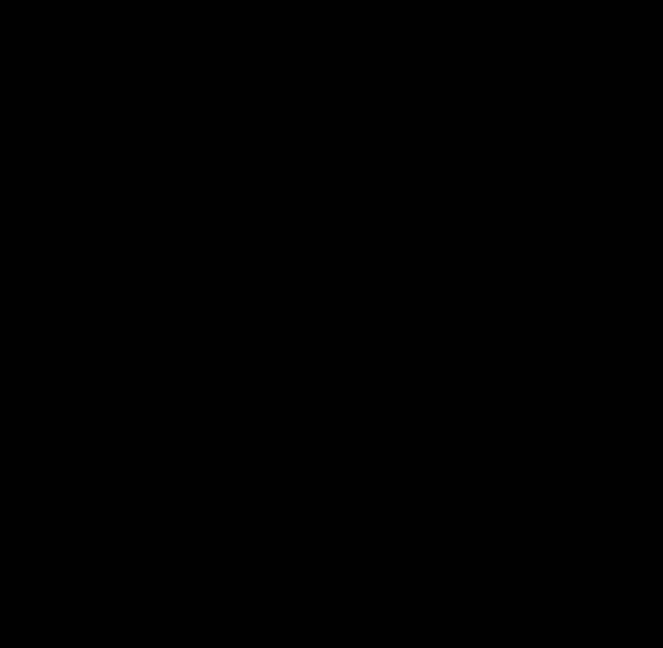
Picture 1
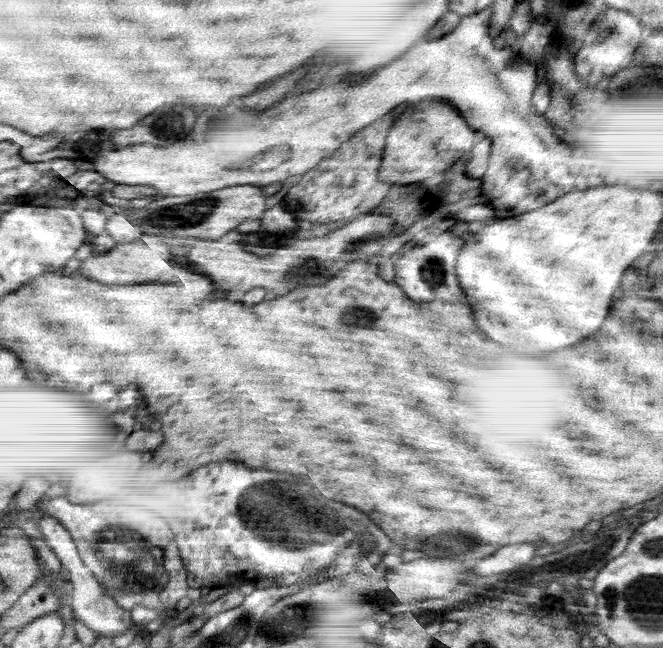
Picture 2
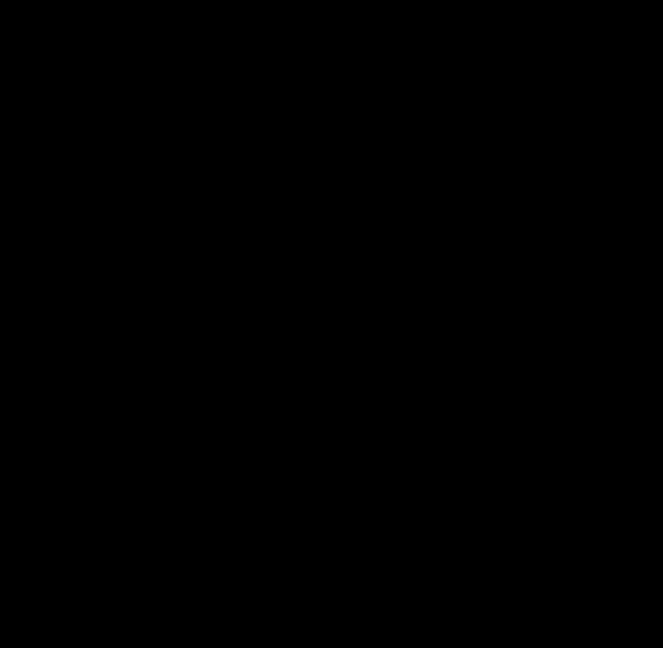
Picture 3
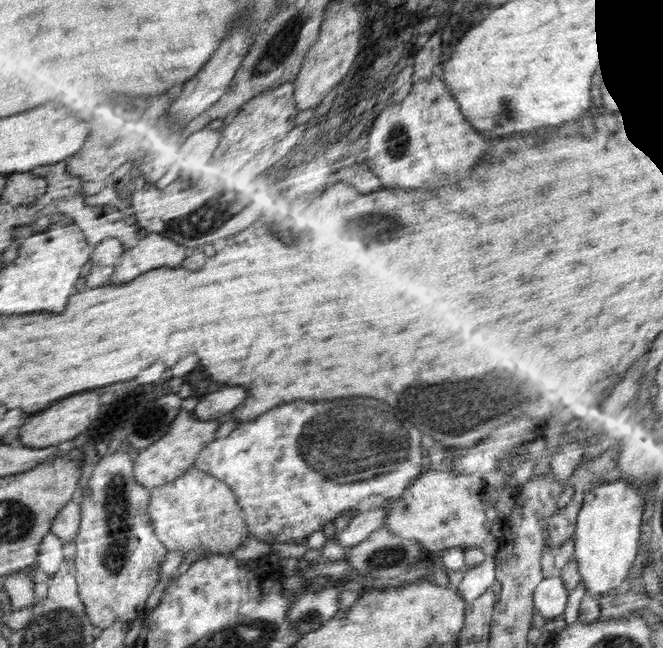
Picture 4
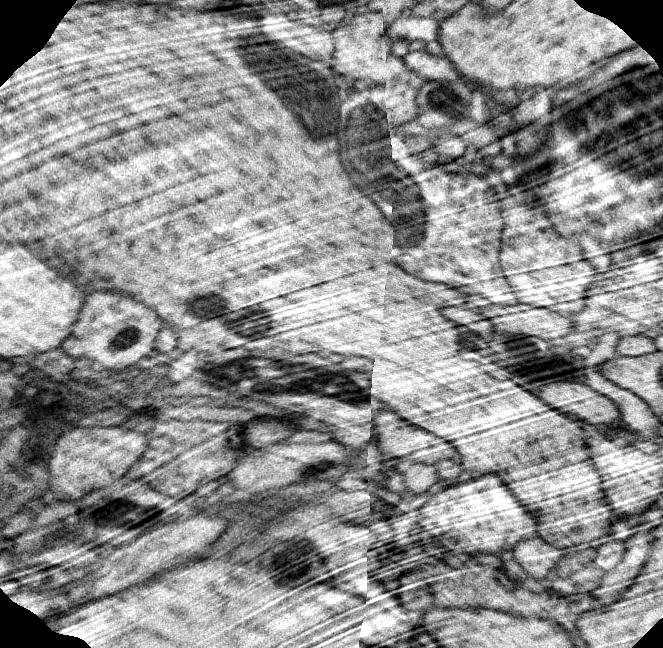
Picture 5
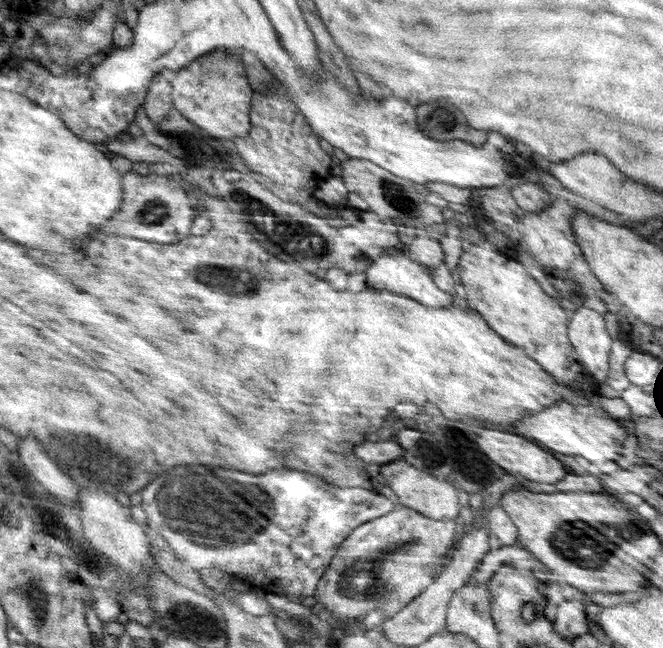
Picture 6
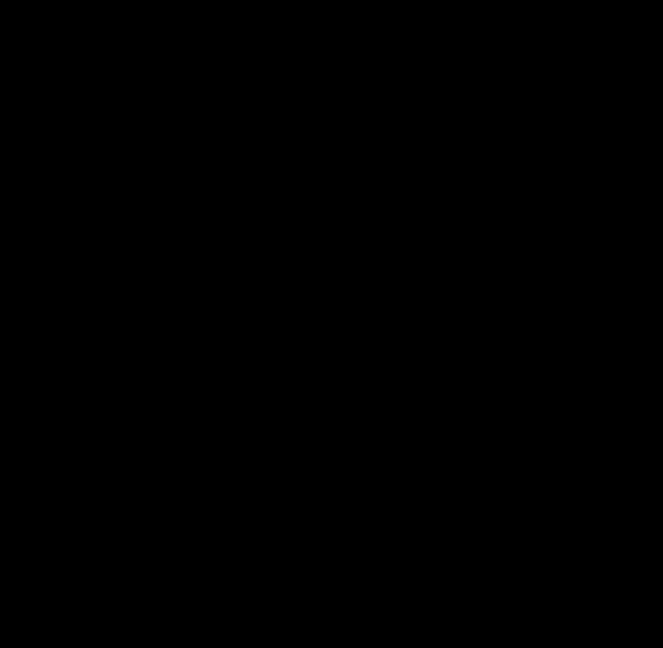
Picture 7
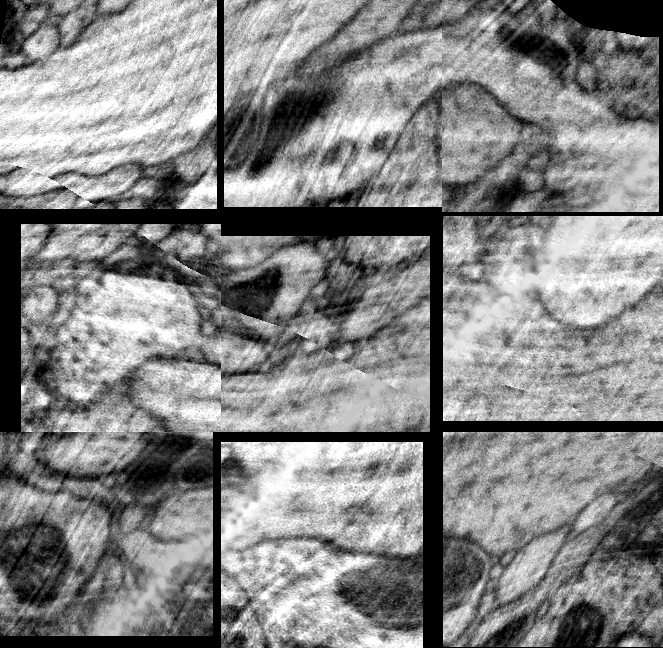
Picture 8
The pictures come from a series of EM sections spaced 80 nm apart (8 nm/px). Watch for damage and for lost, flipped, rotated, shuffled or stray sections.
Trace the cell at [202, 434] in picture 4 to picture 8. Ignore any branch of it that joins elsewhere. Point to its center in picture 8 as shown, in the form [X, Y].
[193, 509]

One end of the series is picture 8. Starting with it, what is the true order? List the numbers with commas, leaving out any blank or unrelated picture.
8, 2, 6, 5, 4

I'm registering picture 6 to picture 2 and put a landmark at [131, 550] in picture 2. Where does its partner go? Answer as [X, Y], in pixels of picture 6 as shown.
[384, 562]

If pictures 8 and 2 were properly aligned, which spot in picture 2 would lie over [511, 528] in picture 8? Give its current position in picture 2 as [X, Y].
[425, 529]

